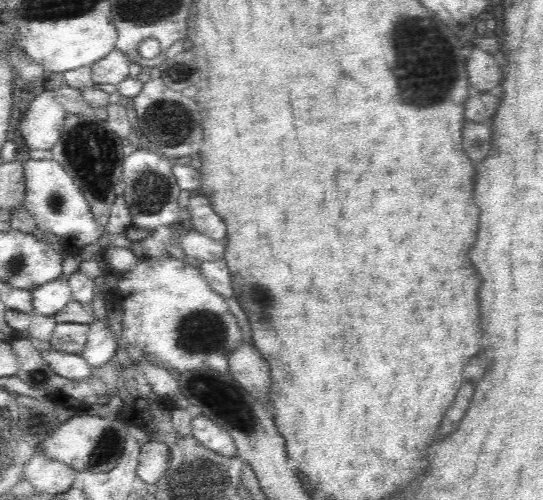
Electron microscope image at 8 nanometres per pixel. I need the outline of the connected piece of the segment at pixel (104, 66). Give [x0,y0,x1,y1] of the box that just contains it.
[90,49,129,91]

